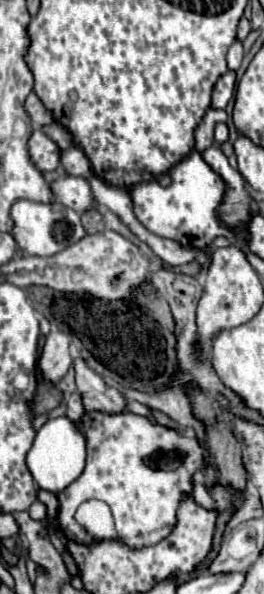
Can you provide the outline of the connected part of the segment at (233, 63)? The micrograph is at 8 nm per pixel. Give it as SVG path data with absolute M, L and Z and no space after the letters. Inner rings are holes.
M236 40L228 50L228 68L238 70L242 64L242 44Z

